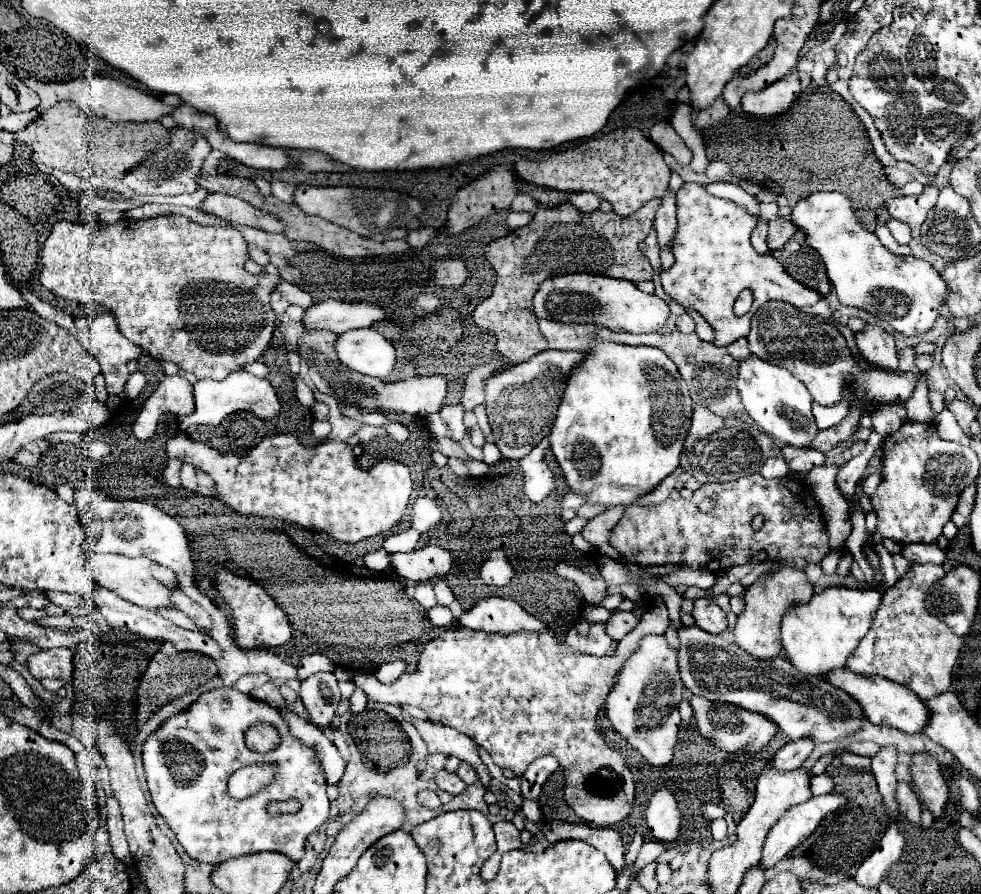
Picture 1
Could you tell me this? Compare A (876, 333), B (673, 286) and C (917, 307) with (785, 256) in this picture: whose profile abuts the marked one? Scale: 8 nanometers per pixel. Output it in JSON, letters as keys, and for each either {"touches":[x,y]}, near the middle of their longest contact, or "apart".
{"A":"apart","B":{"touches":[793,277]},"C":{"touches":[818,257]}}

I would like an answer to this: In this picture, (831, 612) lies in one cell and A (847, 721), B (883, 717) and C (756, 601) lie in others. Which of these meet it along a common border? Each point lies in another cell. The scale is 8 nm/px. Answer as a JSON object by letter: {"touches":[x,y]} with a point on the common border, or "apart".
{"A":{"touches":[801,671]},"B":{"touches":[833,669]},"C":{"touches":[784,613]}}

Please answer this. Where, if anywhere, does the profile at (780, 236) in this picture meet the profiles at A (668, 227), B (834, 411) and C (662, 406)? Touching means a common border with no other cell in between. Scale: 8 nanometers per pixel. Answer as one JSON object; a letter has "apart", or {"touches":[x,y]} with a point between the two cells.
{"A":"apart","B":"apart","C":"apart"}

